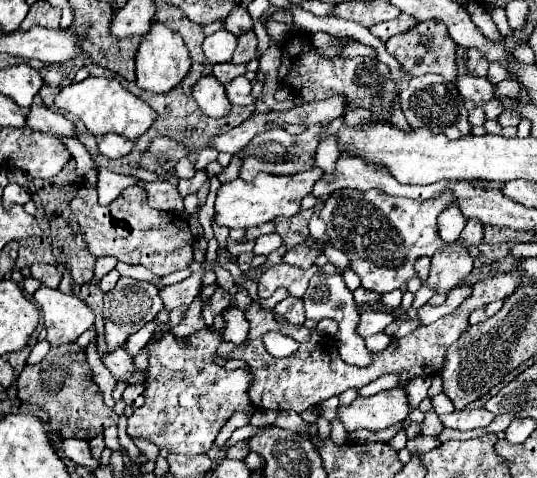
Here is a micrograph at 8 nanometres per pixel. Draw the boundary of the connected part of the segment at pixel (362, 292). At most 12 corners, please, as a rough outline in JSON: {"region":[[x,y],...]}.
{"region":[[361,286],[353,291],[357,306],[379,304],[381,312],[392,312],[380,294]]}

